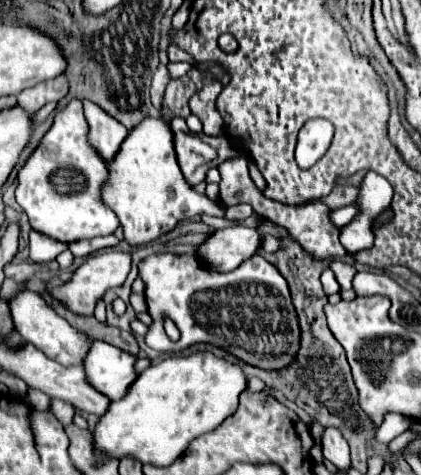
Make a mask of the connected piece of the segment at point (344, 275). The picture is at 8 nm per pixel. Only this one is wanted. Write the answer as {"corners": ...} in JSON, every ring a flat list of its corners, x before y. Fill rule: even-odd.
{"corners":[[333,260,330,262,330,269,334,272,341,290,352,288,352,279,357,273,356,269,352,265,345,264,339,260]]}

